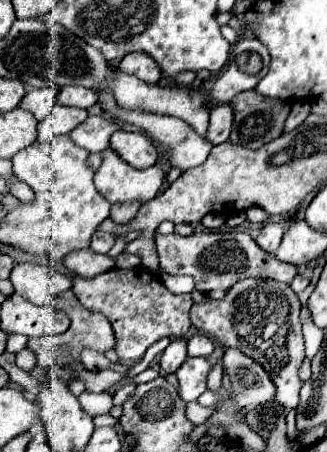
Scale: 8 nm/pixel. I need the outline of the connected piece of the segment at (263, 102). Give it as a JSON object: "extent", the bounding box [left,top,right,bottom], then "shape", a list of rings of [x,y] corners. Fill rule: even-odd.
{"extent":[230,91,290,149],"shape":[[[244,91],[234,101],[234,127],[230,141],[250,149],[258,149],[284,133],[284,121],[290,103],[282,99],[262,97],[256,91]]]}

